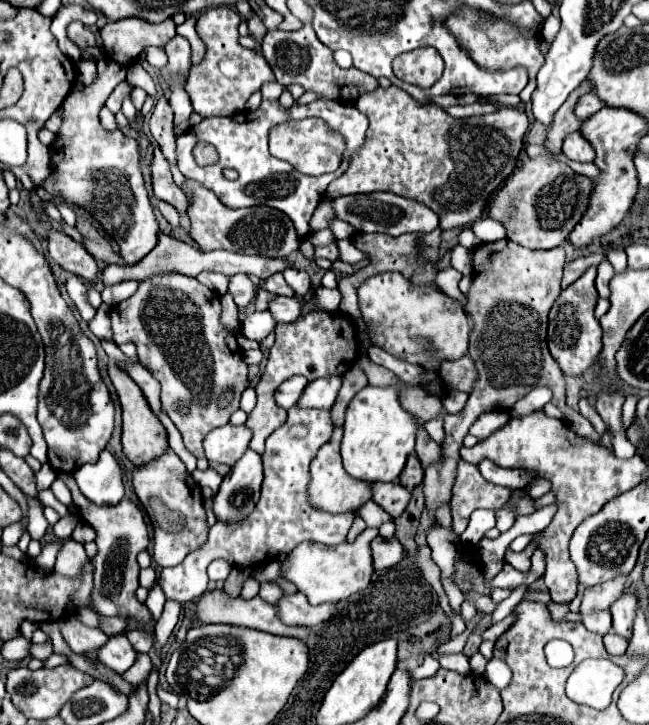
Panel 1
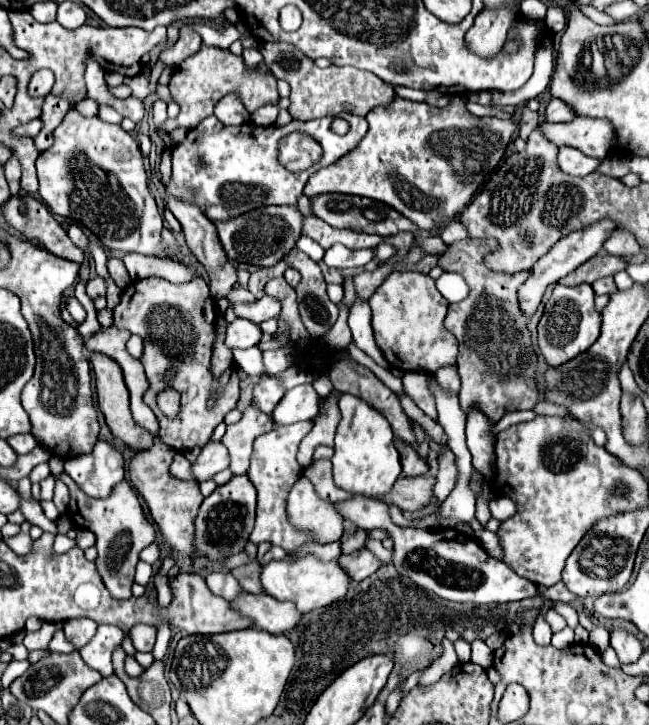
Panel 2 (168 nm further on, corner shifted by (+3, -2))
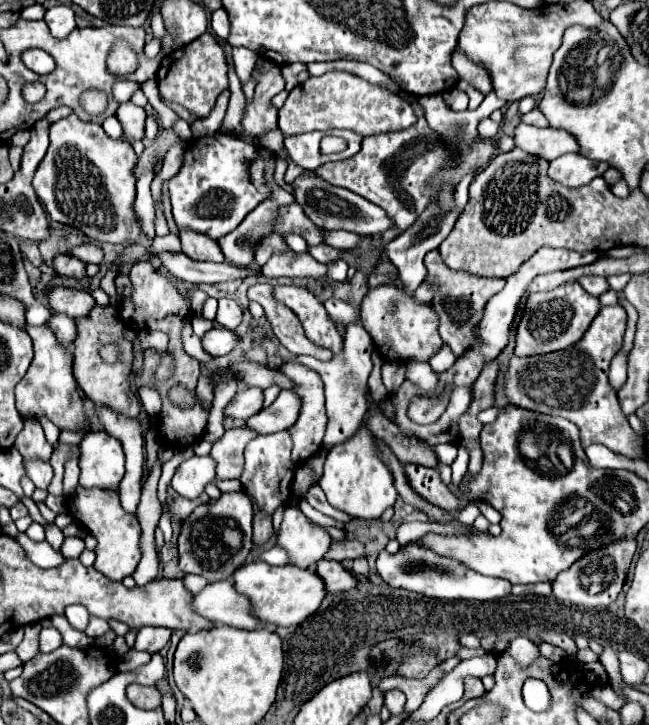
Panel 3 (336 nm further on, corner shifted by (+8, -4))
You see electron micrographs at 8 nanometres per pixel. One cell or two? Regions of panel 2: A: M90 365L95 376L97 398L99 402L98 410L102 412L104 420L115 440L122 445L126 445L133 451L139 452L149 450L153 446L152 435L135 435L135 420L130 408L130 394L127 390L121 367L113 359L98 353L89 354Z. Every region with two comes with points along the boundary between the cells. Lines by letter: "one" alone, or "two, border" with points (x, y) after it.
A: one

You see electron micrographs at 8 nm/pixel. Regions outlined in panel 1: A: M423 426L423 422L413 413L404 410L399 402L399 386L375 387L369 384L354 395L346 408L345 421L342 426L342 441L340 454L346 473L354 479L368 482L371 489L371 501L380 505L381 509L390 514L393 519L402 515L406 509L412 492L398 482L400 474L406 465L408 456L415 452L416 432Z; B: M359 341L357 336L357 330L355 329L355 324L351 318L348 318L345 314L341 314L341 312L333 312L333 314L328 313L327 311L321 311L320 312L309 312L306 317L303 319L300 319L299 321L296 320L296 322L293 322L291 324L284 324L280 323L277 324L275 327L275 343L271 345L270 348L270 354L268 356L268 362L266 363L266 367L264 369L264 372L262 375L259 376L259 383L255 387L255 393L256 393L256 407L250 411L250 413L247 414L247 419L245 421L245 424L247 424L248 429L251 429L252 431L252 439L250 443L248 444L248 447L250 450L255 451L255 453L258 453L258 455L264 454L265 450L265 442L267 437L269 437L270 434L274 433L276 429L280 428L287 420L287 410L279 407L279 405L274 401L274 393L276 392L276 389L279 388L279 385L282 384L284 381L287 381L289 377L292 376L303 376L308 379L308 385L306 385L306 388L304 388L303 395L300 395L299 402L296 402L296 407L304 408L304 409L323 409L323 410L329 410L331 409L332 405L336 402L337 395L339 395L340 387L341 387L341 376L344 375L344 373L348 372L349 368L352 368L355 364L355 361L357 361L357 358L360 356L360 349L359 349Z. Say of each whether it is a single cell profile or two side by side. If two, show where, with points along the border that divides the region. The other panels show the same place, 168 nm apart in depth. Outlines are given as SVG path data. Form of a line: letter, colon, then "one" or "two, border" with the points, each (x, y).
A: two, border (397, 481), (374, 481), (369, 484)
B: two, border (340, 376), (334, 374), (318, 377), (308, 382)

